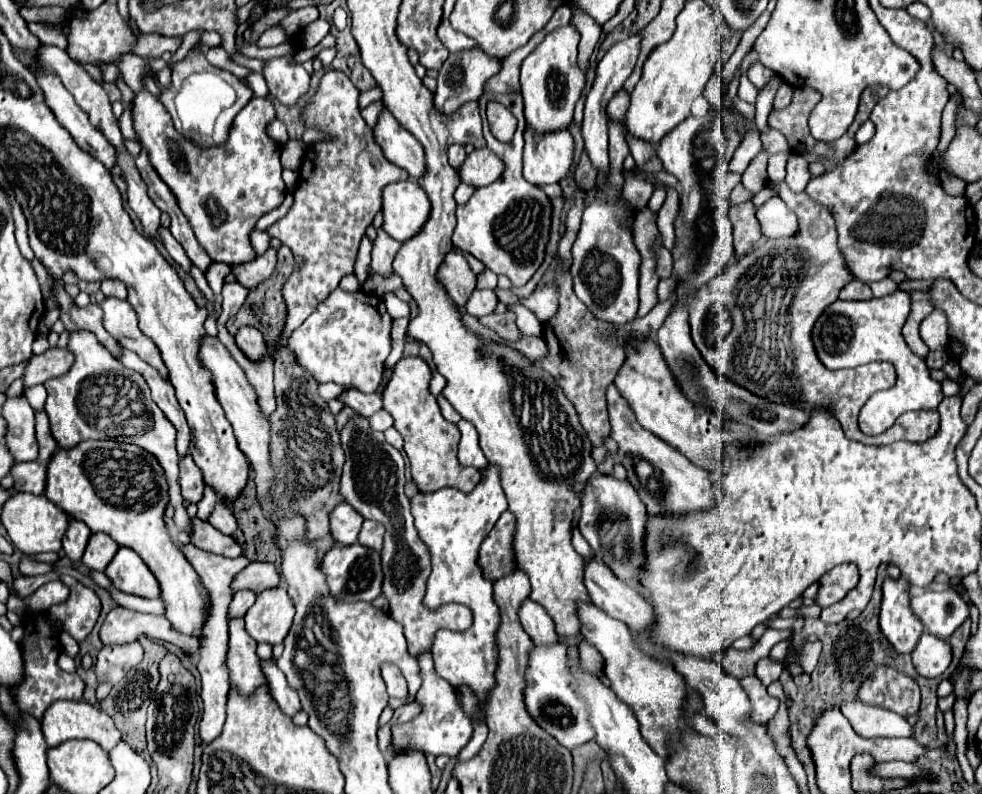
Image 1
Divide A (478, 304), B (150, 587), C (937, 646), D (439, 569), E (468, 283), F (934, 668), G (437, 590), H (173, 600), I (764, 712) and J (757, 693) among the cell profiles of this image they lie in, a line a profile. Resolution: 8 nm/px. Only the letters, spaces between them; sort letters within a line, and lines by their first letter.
A
B
C F
D G
E
H
I J

